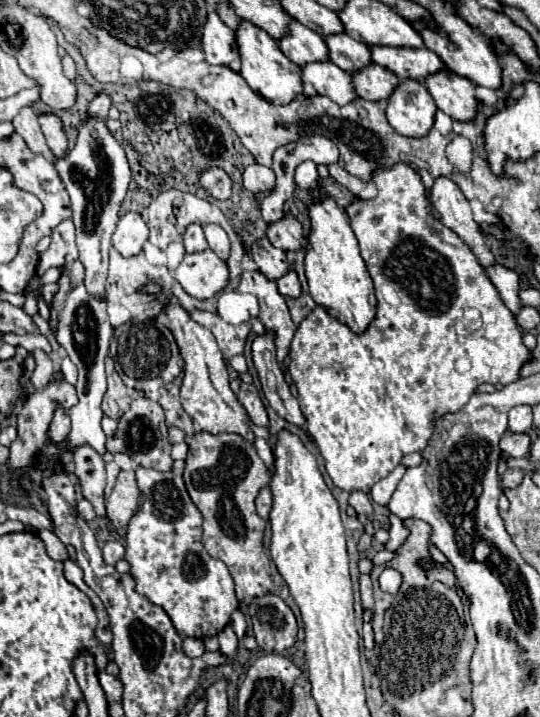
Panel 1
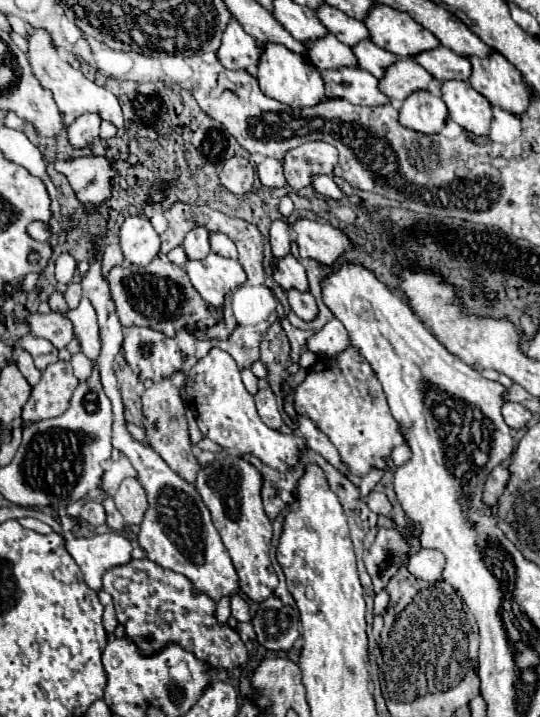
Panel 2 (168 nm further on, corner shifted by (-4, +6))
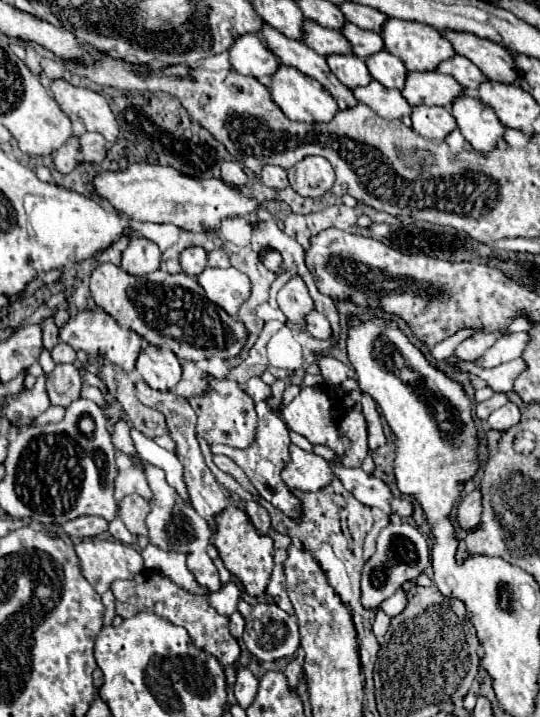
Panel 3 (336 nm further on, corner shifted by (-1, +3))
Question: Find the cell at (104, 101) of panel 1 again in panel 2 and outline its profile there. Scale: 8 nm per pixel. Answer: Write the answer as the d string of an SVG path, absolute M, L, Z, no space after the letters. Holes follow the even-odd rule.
M94 114L80 116L68 126L68 142L72 148L86 148L94 142L94 138L98 136L98 130L100 130L98 116Z

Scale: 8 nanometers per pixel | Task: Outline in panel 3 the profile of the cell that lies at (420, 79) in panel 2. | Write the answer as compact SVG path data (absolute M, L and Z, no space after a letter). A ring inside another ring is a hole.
M411 71L407 73L405 85L401 89L409 105L443 105L449 107L451 101L463 93L461 85L437 71Z

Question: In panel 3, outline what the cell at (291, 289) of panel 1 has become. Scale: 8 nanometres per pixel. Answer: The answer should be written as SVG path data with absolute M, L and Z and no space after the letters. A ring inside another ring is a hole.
M309 311L307 313L307 333L311 333L313 337L319 337L319 339L329 339L331 337L331 327L329 327L329 321L325 319L323 313L319 311Z

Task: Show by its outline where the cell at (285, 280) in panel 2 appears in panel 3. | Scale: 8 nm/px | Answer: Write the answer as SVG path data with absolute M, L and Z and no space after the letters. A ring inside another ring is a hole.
M293 275L289 283L277 293L277 303L291 323L305 327L305 315L313 309L313 299L309 297L309 291L299 275Z

